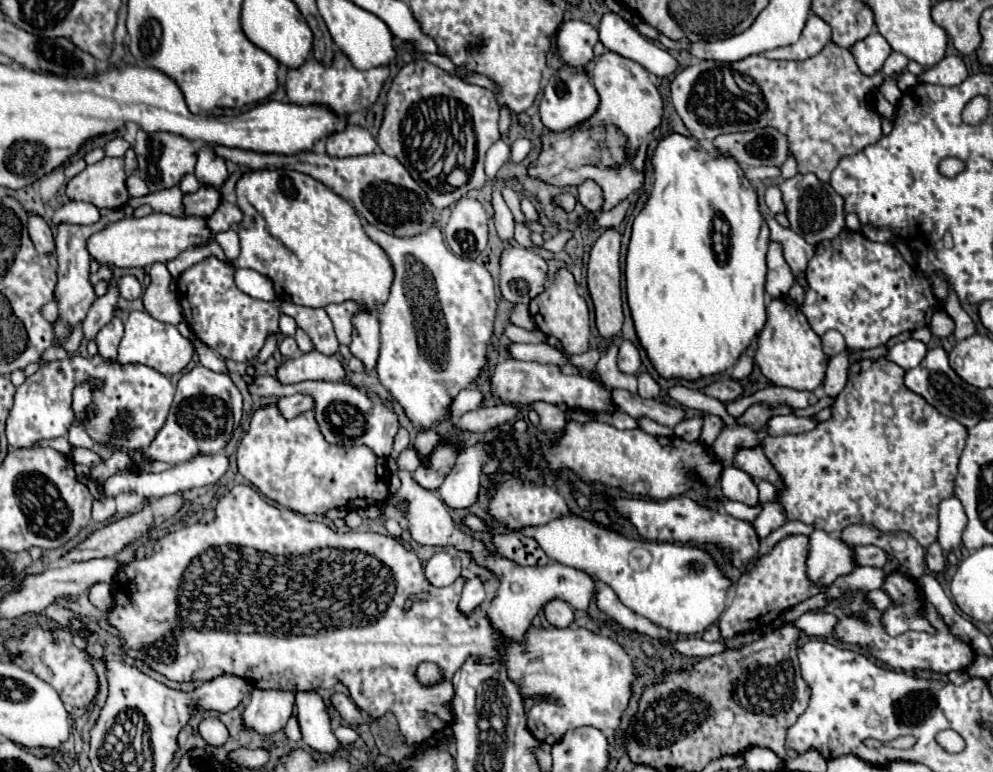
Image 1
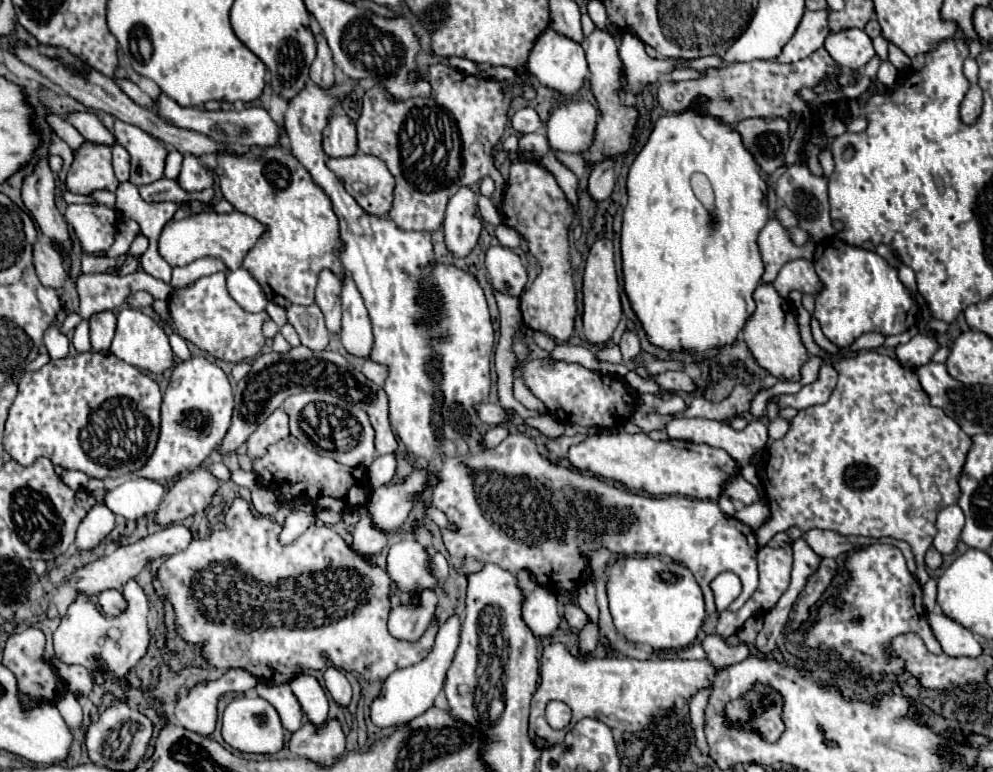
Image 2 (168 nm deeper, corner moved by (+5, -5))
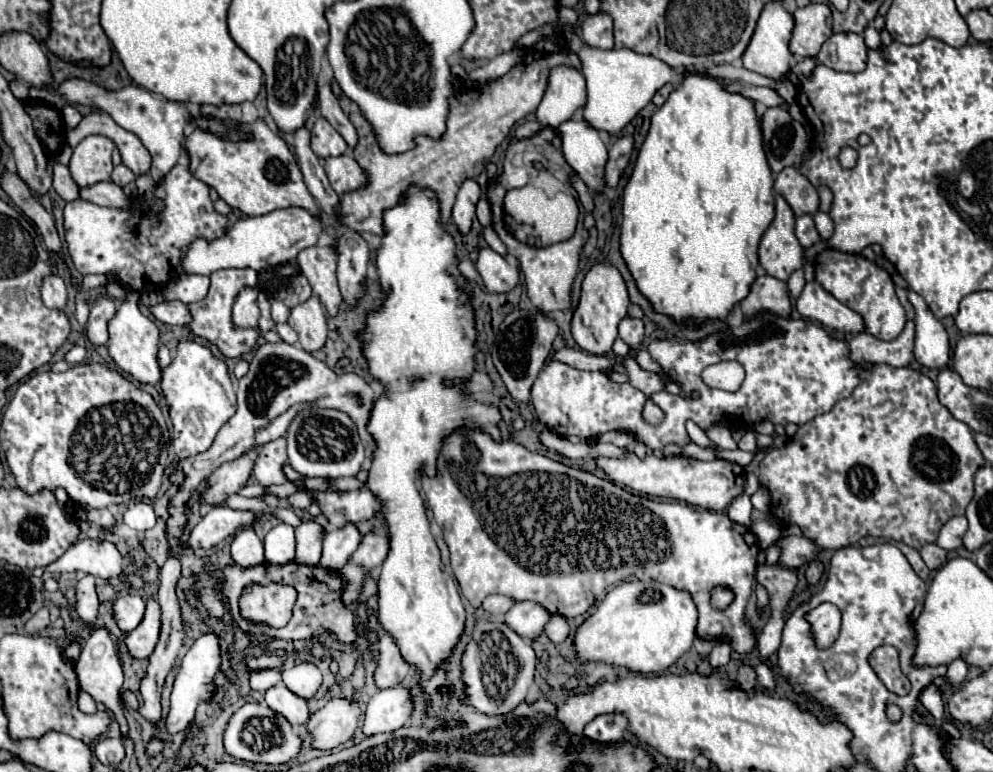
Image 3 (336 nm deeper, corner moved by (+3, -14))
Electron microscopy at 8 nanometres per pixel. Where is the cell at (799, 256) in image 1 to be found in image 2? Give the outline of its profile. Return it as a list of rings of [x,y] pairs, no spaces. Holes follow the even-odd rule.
[[[797,258],[785,264],[773,284],[783,298],[787,298],[791,290],[799,290],[811,296],[817,296],[821,292],[821,280],[813,268],[813,262],[805,258]]]

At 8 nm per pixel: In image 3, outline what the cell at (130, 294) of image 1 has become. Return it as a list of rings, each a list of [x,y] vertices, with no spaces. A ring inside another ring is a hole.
[[[163,301],[159,305],[149,307],[149,311],[153,313],[155,319],[159,319],[161,323],[167,323],[167,325],[185,325],[185,323],[189,323],[187,305],[181,303],[181,301]]]

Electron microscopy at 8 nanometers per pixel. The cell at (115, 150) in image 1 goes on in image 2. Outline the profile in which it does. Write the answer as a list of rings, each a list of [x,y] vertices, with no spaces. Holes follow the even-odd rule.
[[[71,112],[67,116],[67,120],[79,130],[79,134],[89,140],[89,142],[95,142],[95,144],[115,144],[115,138],[113,134],[101,124],[101,120],[91,114],[91,112]]]

